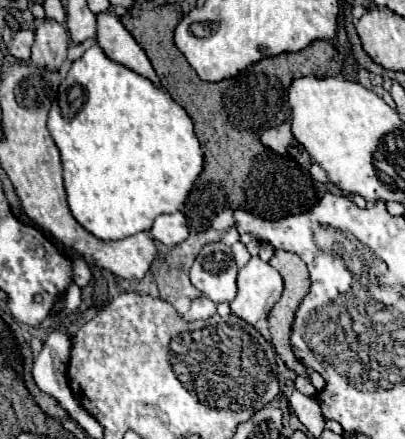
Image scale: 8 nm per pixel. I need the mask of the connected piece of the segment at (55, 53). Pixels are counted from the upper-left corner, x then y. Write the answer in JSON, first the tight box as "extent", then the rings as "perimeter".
{"extent":[31,18,69,70],"perimeter":[[[45,18],[35,28],[35,44],[31,50],[31,62],[49,70],[61,68],[67,58],[69,36],[67,28],[57,20]]]}

